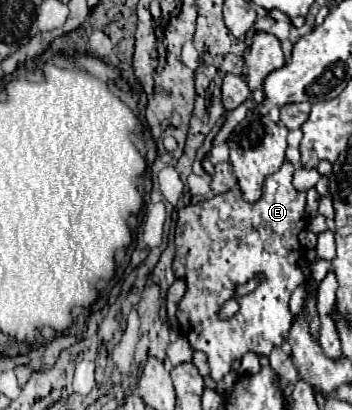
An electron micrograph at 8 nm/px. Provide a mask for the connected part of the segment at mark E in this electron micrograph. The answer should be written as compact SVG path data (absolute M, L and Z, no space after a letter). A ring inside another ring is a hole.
M285 161L277 173L265 179L263 195L255 203L245 201L237 191L227 191L177 211L177 225L175 225L175 239L173 239L175 241L173 271L175 271L175 279L183 279L187 285L185 295L177 305L179 329L181 329L181 335L189 339L193 349L199 349L207 355L211 377L215 381L221 381L231 371L231 363L241 361L241 357L247 351L253 351L257 355L269 355L271 349L275 345L281 345L289 335L289 329L293 323L293 315L289 311L289 297L295 287L305 283L299 269L299 257L303 251L297 235L307 227L305 193L293 187L291 183L293 171L295 171L293 163ZM257 273L263 273L265 281L253 293L239 299L239 311L231 319L221 319L219 309L223 307L225 301L233 297L233 289L239 283L247 283Z

